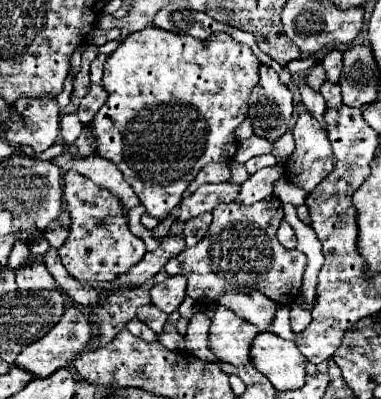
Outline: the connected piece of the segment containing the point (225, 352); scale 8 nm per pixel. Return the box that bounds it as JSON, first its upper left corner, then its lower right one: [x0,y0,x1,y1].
[208,306,258,366]

